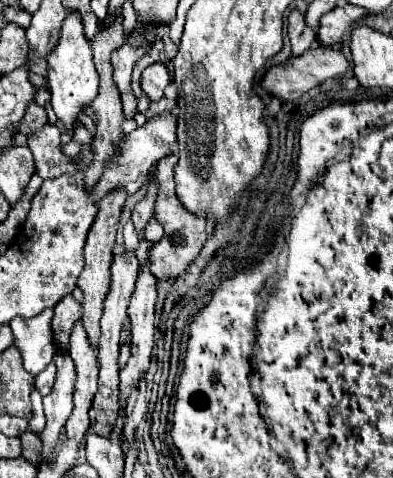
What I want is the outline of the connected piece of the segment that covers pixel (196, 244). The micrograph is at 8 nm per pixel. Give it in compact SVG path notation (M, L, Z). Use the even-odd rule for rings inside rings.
M161 160L157 166L157 200L155 200L155 220L165 228L165 236L151 248L151 274L157 280L175 280L179 274L183 274L189 264L195 262L195 258L201 254L201 248L205 246L205 218L193 216L179 204L175 196L175 182L173 182L173 164Z

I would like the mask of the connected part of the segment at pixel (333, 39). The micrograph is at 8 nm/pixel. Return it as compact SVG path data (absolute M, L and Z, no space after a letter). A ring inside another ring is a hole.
M343 4L333 8L331 12L321 16L321 26L319 26L319 40L325 46L339 46L343 36L367 16L369 12L361 6L353 4Z

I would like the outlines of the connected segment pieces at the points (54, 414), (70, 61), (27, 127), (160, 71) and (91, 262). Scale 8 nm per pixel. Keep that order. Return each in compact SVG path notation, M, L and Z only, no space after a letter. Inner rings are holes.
M55 348L53 362L57 366L57 380L49 396L43 398L47 424L43 432L39 432L39 440L43 442L41 462L47 462L53 456L53 450L59 442L59 432L65 426L71 410L73 410L73 390L75 390L75 362L69 352Z
M69 14L63 20L61 38L57 48L47 56L49 62L49 92L51 92L51 106L57 114L57 118L63 122L67 132L73 132L79 124L79 116L85 112L85 108L95 100L97 96L97 84L99 76L93 64L93 52L89 46L89 40L83 36L83 24L79 14Z
M33 102L33 104L29 104L27 114L25 114L25 118L21 120L21 124L19 124L19 132L23 132L23 134L33 134L33 132L41 130L45 124L47 124L47 112Z
M155 62L155 64L147 66L141 74L141 88L149 96L149 100L153 100L153 102L163 98L163 90L169 84L171 84L171 76L169 76L169 70L163 62Z
M117 188L97 202L99 212L95 216L95 222L93 222L93 226L87 234L87 242L85 242L85 268L77 280L77 286L83 290L83 296L85 296L85 300L81 304L83 306L81 320L83 320L83 326L85 326L85 332L91 340L91 344L97 344L97 340L99 340L99 318L101 318L103 300L105 300L107 288L109 288L109 266L113 260L115 234L119 228L119 216L121 216L121 208L123 208L125 200L127 200L127 192L123 188Z

